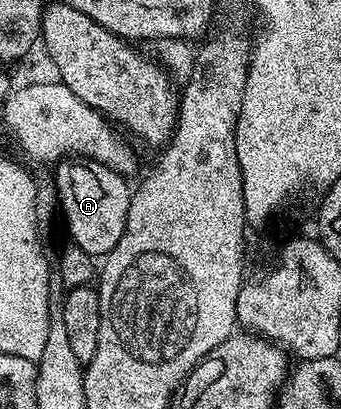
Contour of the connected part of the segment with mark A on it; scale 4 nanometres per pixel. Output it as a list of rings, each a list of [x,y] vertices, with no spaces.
[[[83,158],[59,161],[54,168],[54,179],[59,196],[59,211],[63,223],[64,220],[68,223],[71,243],[82,246],[82,250],[94,258],[107,256],[114,246],[118,246],[122,209],[130,195],[129,181],[106,166]]]

